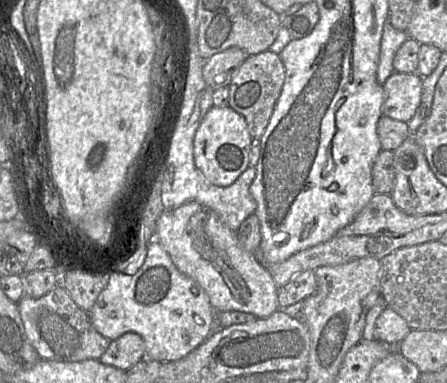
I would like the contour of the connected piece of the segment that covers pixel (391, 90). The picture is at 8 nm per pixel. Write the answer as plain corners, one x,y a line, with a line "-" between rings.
393,72
382,84
383,116
408,122
415,114
422,96
423,78
416,73

